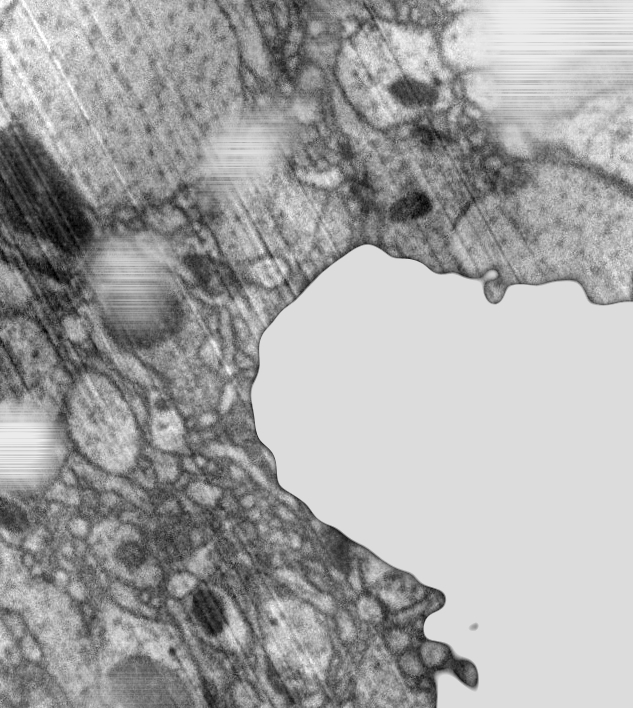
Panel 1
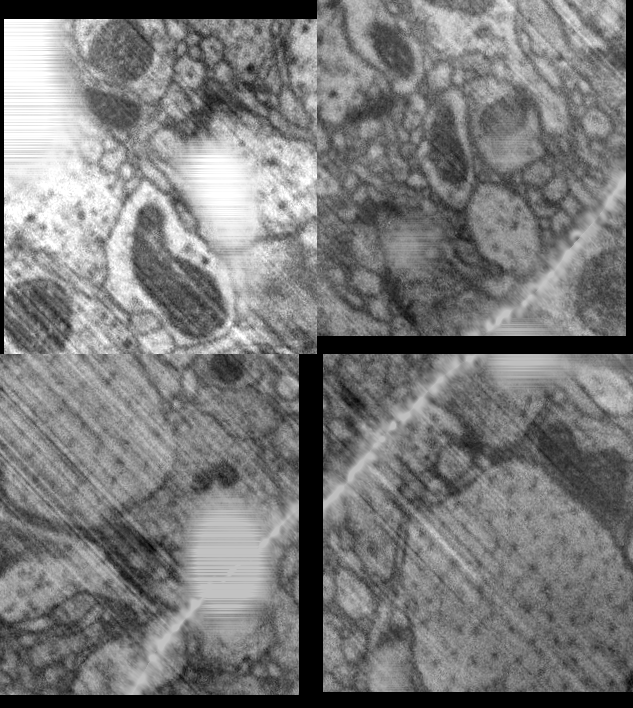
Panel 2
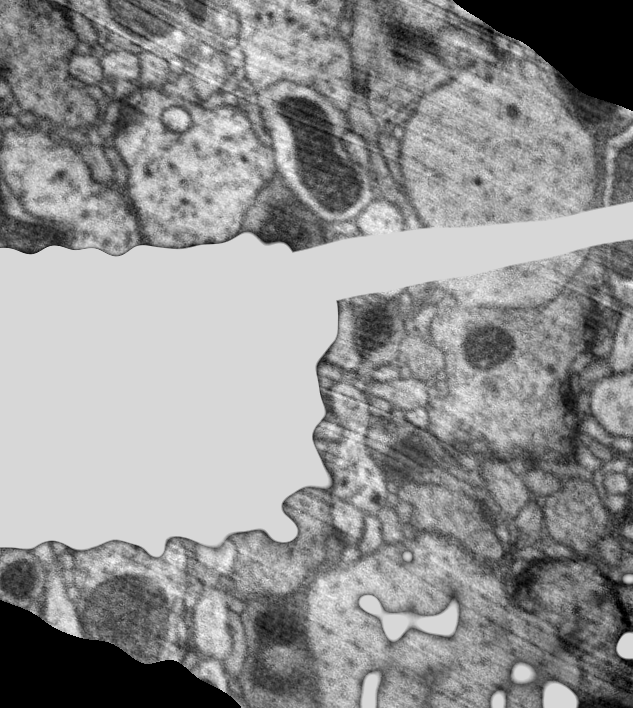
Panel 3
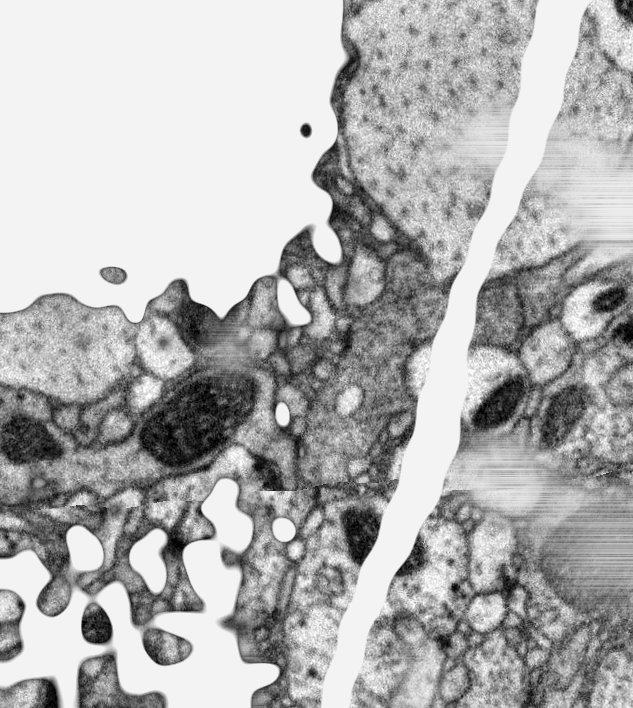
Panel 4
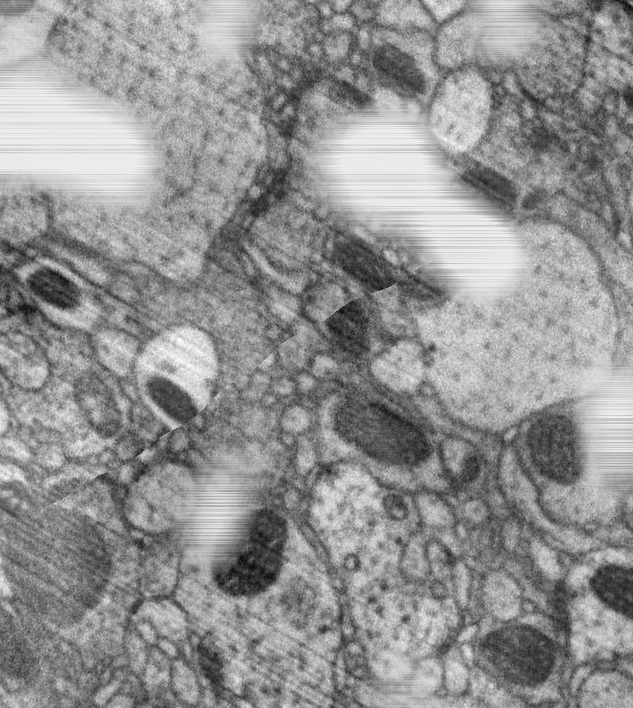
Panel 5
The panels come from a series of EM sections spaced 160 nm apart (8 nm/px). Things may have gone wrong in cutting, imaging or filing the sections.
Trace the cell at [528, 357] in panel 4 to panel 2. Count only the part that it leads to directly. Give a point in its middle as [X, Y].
[609, 389]

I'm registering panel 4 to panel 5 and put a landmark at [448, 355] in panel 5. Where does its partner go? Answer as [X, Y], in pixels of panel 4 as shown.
[123, 339]

